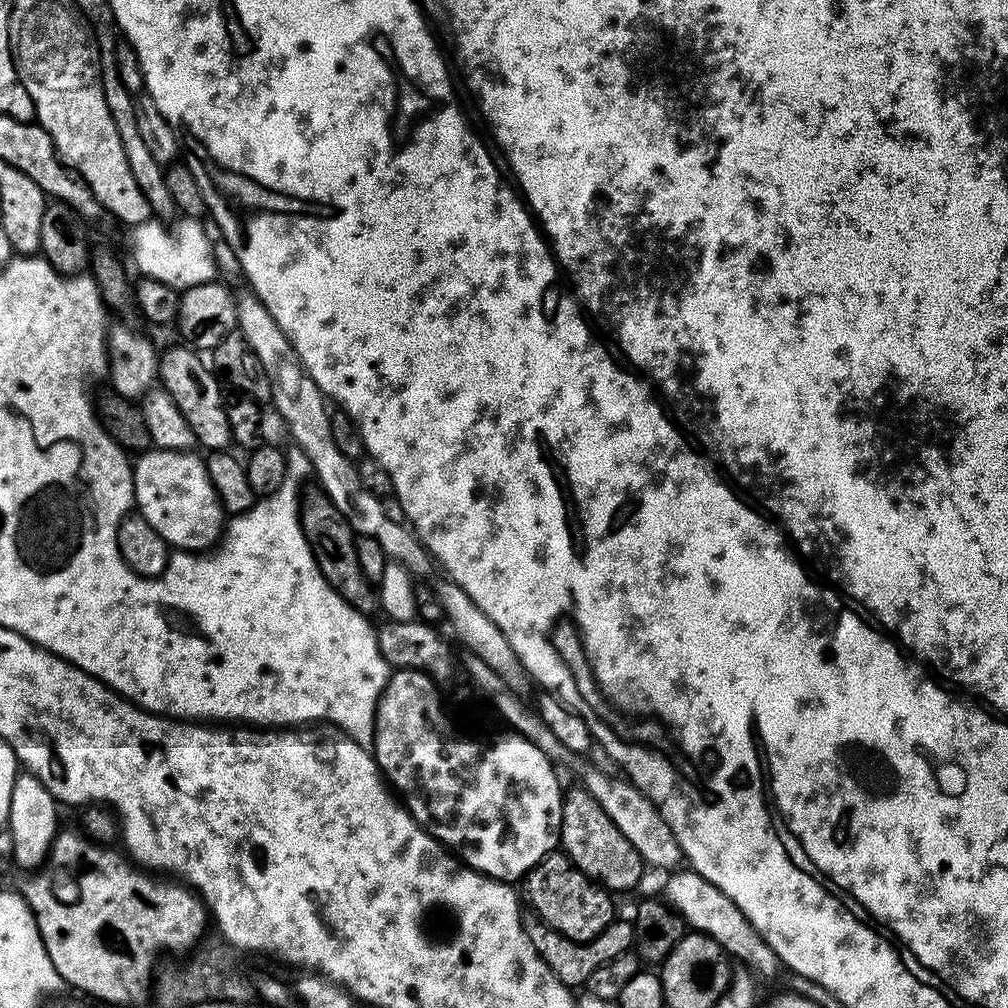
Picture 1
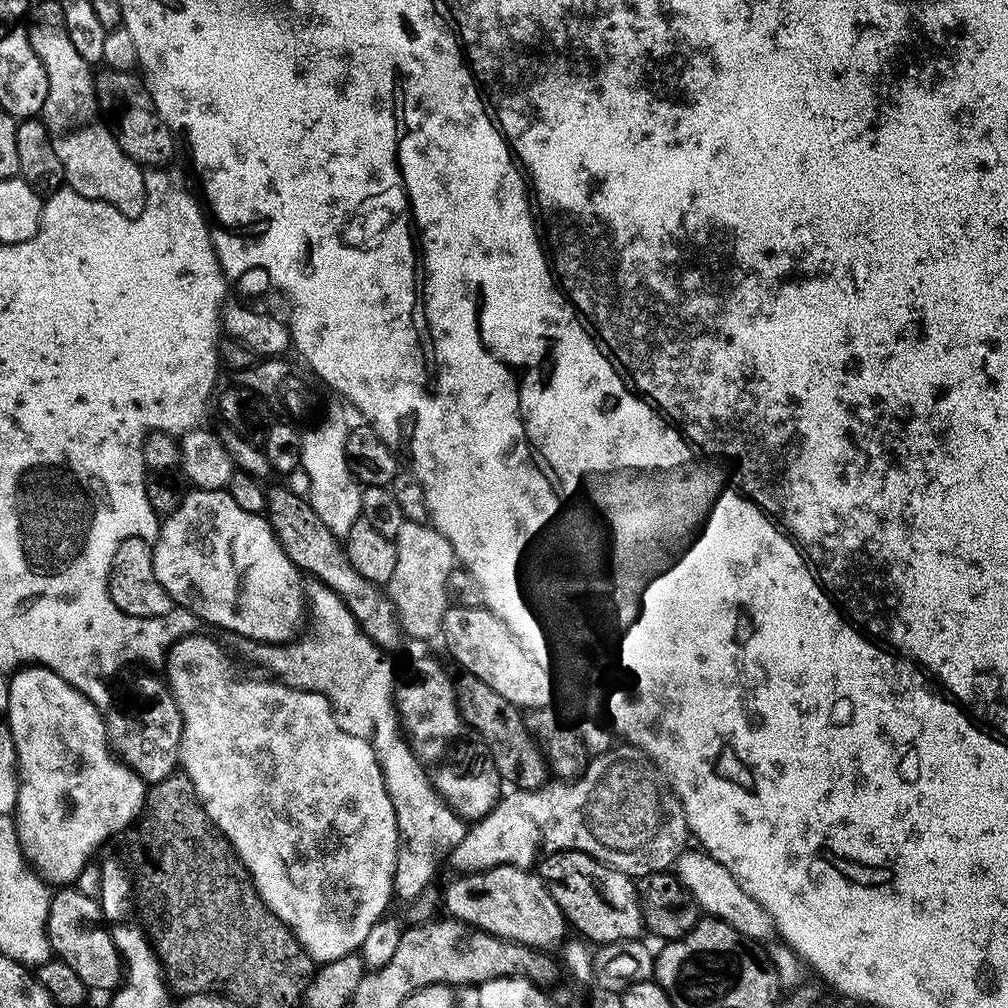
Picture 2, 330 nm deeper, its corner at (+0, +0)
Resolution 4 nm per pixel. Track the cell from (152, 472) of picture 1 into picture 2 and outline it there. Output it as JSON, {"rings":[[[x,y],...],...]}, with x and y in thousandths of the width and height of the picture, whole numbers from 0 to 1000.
{"rings":[[[190,484],[187,489],[184,487],[179,493],[179,501],[162,513],[150,543],[157,577],[172,597],[188,603],[196,614],[214,623],[235,627],[242,635],[284,639],[295,634],[298,618],[304,615],[304,579],[298,576],[300,567],[290,561],[284,546],[280,546],[265,515],[240,506],[225,486]]]}

